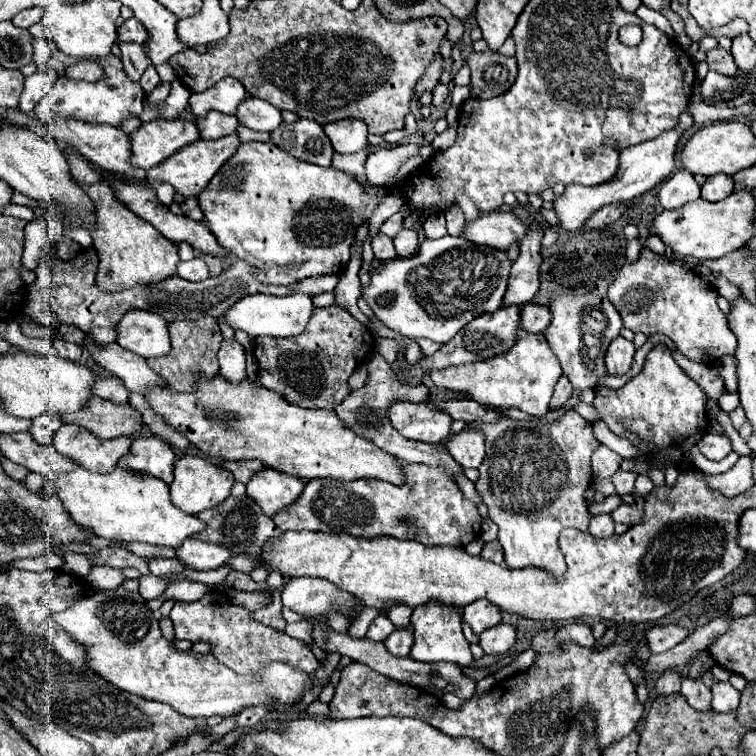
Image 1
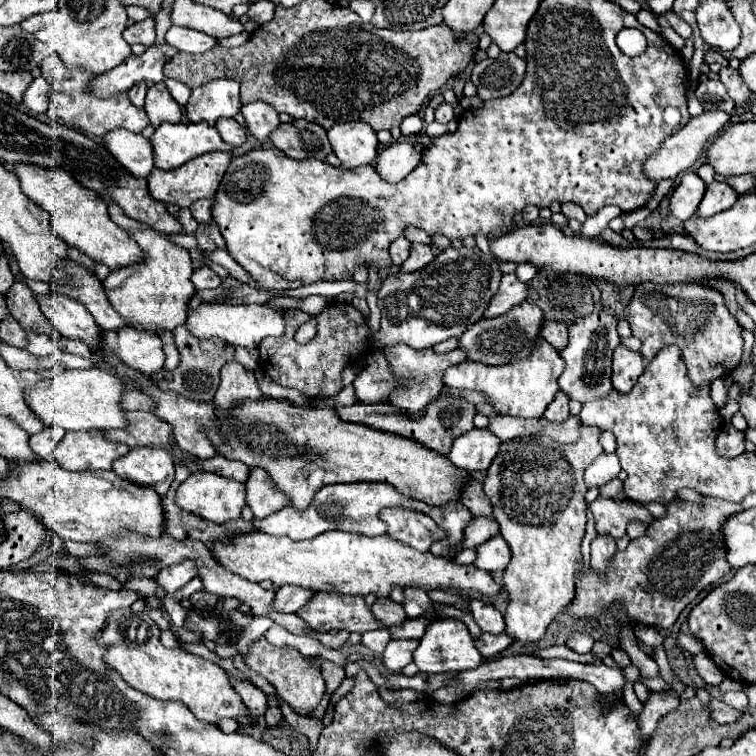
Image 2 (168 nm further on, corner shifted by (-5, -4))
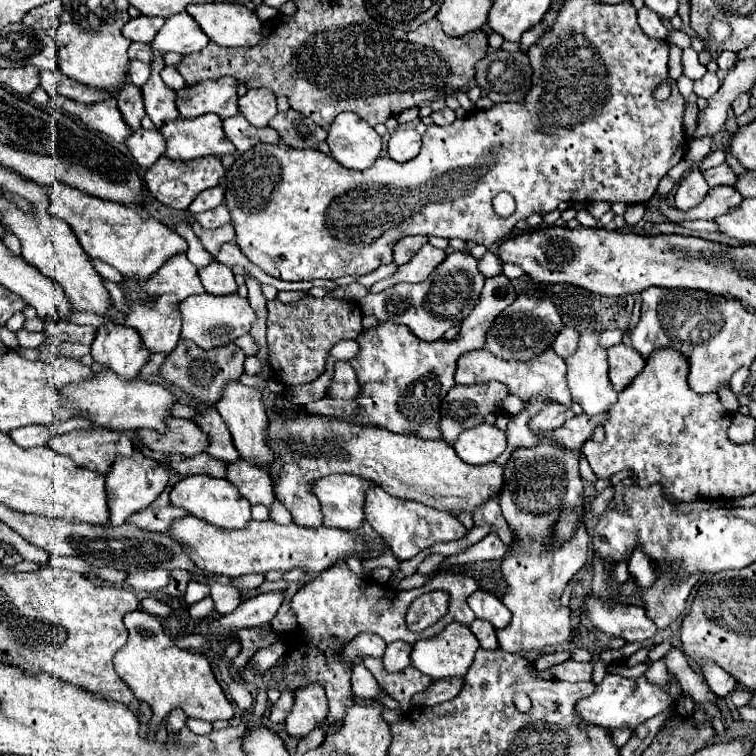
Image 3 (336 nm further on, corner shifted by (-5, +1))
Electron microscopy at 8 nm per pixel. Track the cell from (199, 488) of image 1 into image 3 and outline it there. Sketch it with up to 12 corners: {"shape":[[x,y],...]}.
{"shape":[[187,476],[171,504],[221,526],[245,528],[251,504],[225,478]]}

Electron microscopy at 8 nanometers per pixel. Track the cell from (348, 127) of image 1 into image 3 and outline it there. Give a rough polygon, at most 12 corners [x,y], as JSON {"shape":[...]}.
{"shape":[[357,114],[329,128],[331,156],[365,170],[381,154],[381,136]]}

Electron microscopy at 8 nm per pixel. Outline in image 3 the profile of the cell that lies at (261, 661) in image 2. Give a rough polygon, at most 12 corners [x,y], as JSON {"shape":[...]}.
{"shape":[[325,690],[295,692],[285,720],[289,736],[309,736],[327,716]]}

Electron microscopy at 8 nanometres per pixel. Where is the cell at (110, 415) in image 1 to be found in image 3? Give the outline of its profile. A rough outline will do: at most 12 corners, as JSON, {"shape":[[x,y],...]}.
{"shape":[[169,418],[167,432],[137,430],[165,456],[205,452],[209,436],[193,420]]}

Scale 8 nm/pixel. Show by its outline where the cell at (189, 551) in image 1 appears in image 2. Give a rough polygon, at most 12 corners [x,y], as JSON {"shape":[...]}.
{"shape":[[193,561],[161,569],[157,583],[175,593],[195,577]]}

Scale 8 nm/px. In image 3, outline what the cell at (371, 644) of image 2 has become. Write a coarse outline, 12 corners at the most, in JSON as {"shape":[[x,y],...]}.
{"shape":[[373,634],[355,636],[343,654],[357,658],[381,658],[385,642]]}

